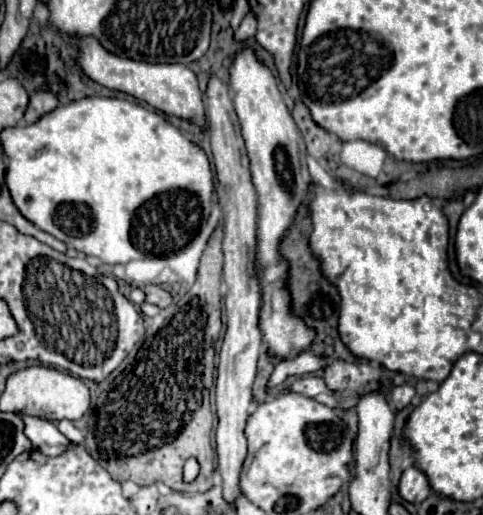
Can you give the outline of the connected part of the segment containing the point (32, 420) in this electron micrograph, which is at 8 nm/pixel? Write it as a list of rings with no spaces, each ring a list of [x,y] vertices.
[[[20,414],[20,416],[24,422],[24,434],[32,442],[34,450],[40,450],[46,456],[58,456],[70,446],[70,440],[62,436],[50,420],[26,416],[26,414]]]

